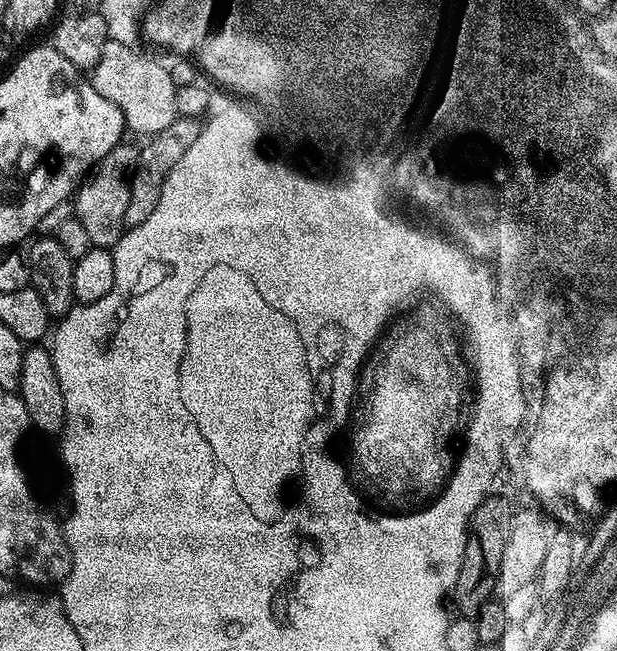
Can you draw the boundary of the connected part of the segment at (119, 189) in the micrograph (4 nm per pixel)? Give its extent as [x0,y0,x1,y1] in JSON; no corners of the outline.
[74,142,140,249]

